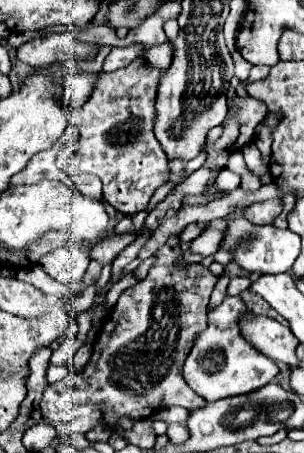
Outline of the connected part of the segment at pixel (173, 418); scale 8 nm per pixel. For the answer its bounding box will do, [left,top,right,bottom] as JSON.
[152,406,190,424]

